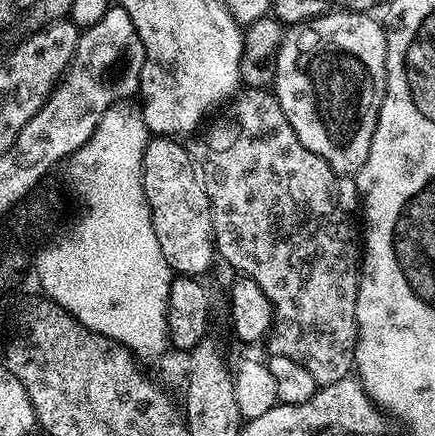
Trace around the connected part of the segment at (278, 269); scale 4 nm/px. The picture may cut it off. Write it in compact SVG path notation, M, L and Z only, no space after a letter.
M246 87L239 90L229 100L229 103L230 108L207 129L206 144L198 152L195 150L192 155L198 178L202 180L202 188L206 191L210 202L217 254L228 266L235 267L235 272L252 277L252 281L256 281L256 285L264 289L264 297L268 297L275 318L274 324L270 327L270 333L264 340L267 352L270 355L292 357L292 361L300 361L300 365L304 365L304 369L308 369L308 373L316 377L319 387L327 387L347 378L355 370L354 346L358 340L356 301L358 300L360 274L360 192L358 184L351 176L336 173L336 169L332 169L332 165L328 165L324 157L312 153L312 149L305 147L300 137L296 137L296 129L288 125L288 117L284 117L284 109L280 109L280 101L269 90L260 87Z

